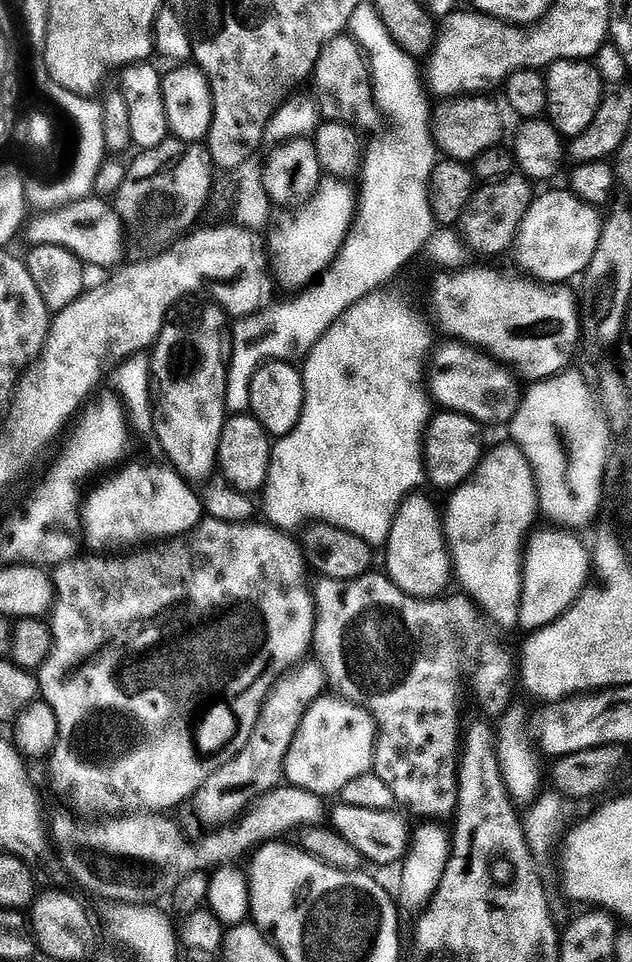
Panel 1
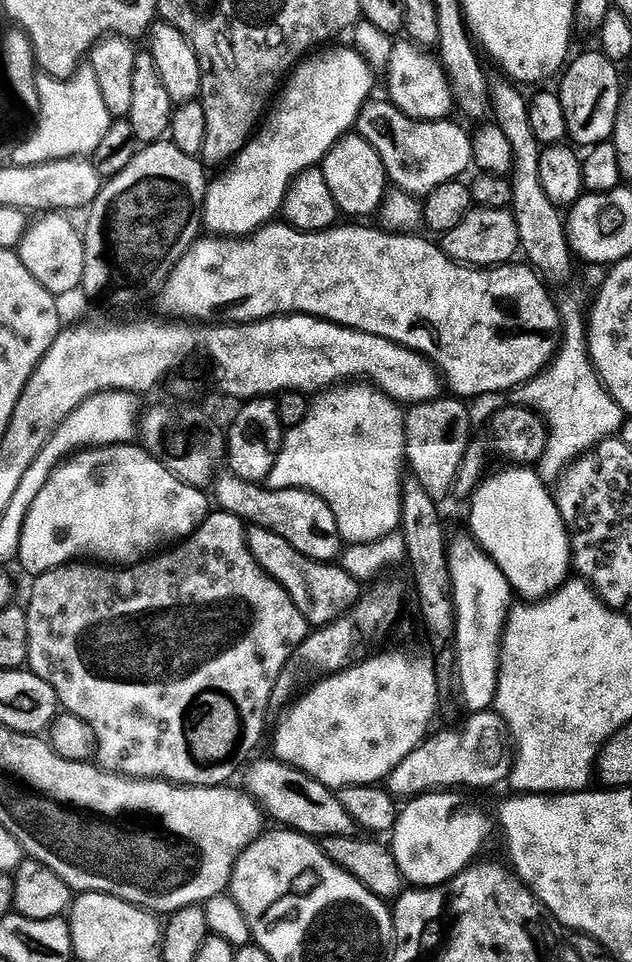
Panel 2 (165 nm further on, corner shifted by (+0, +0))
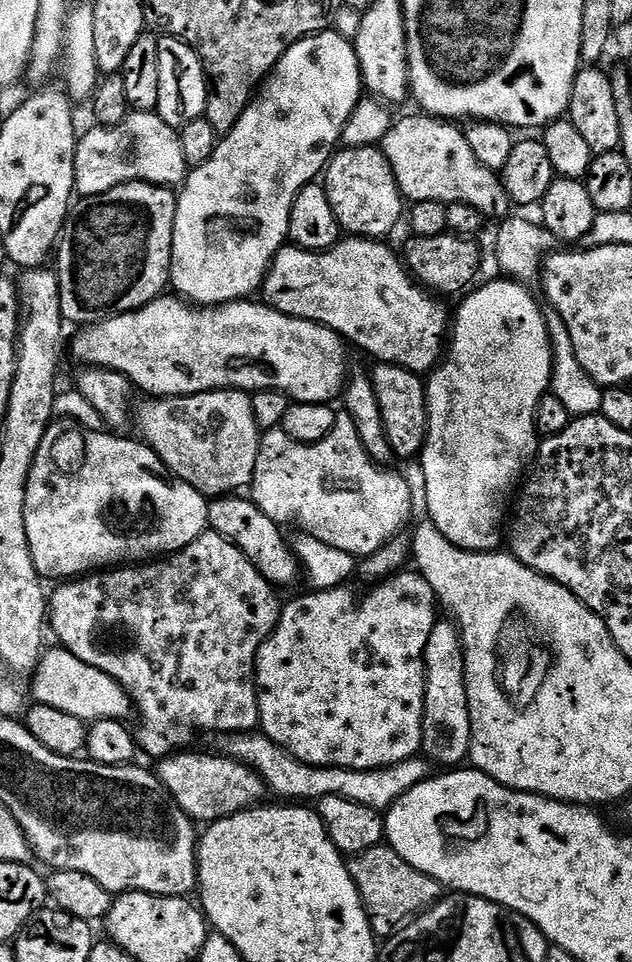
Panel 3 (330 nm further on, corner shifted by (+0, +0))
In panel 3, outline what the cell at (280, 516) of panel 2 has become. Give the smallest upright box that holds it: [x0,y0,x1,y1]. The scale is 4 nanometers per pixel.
[136,389,262,498]

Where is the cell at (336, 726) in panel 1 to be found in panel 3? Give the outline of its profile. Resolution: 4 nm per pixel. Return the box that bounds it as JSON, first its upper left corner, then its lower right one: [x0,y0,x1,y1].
[256,570,438,772]

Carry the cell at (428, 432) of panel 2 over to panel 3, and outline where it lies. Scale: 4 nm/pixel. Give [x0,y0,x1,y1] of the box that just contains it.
[370,363,428,461]

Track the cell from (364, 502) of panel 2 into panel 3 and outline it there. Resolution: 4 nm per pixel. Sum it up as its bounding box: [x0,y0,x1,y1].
[250,415,412,558]

